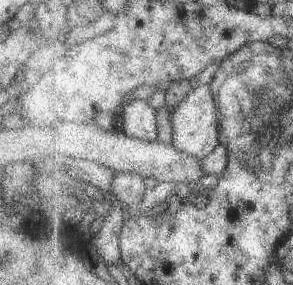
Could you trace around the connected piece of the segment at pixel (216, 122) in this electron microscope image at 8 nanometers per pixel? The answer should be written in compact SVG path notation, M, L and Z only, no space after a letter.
M213 83L200 85L173 114L174 144L183 153L204 160L222 144L222 119L219 114L217 92Z

